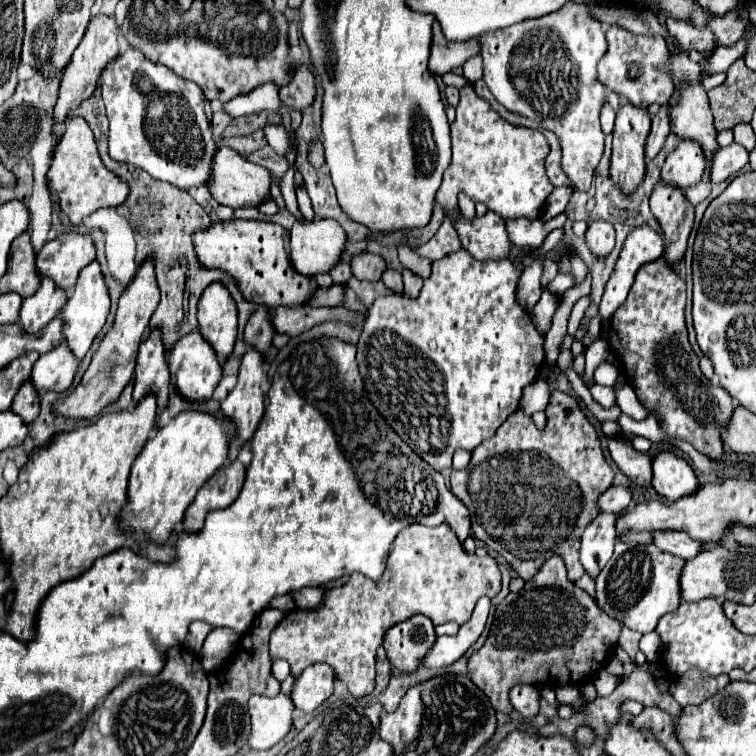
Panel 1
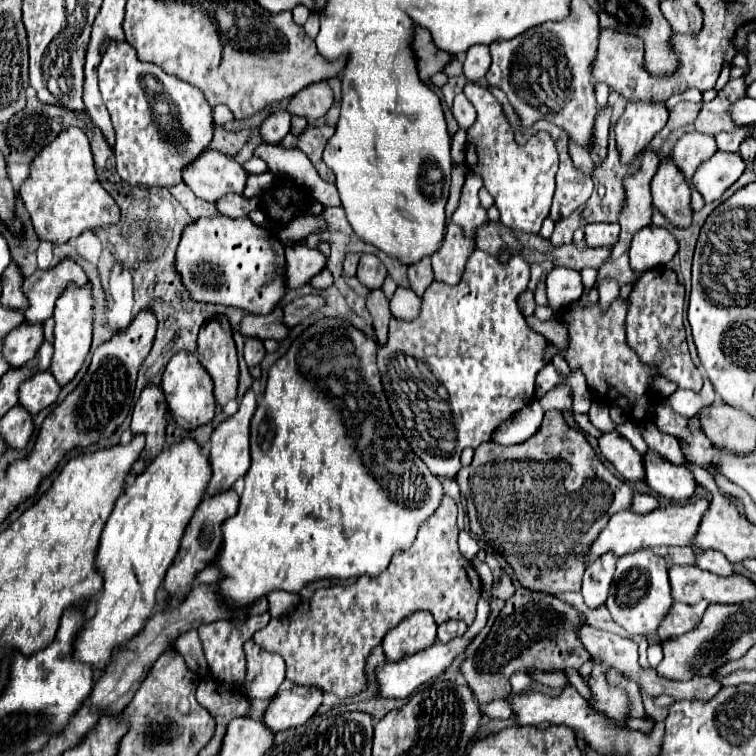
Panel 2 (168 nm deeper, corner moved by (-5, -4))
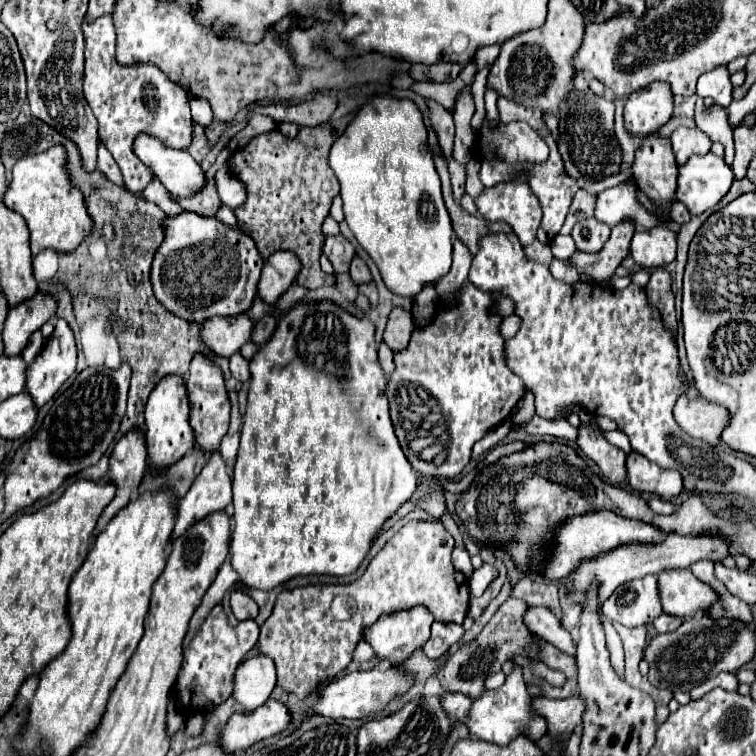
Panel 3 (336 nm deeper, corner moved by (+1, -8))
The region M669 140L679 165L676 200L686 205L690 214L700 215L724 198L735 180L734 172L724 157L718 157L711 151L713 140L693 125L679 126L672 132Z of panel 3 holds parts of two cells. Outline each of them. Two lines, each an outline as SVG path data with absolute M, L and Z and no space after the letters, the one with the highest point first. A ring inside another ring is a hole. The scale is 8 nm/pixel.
M679 126L669 140L673 149L676 163L679 166L686 164L692 155L703 156L711 151L713 140L705 132L695 126Z
M712 151L703 156L692 155L686 164L679 166L676 200L686 205L690 214L700 215L724 198L734 180L731 165L725 162L724 157L718 157Z

